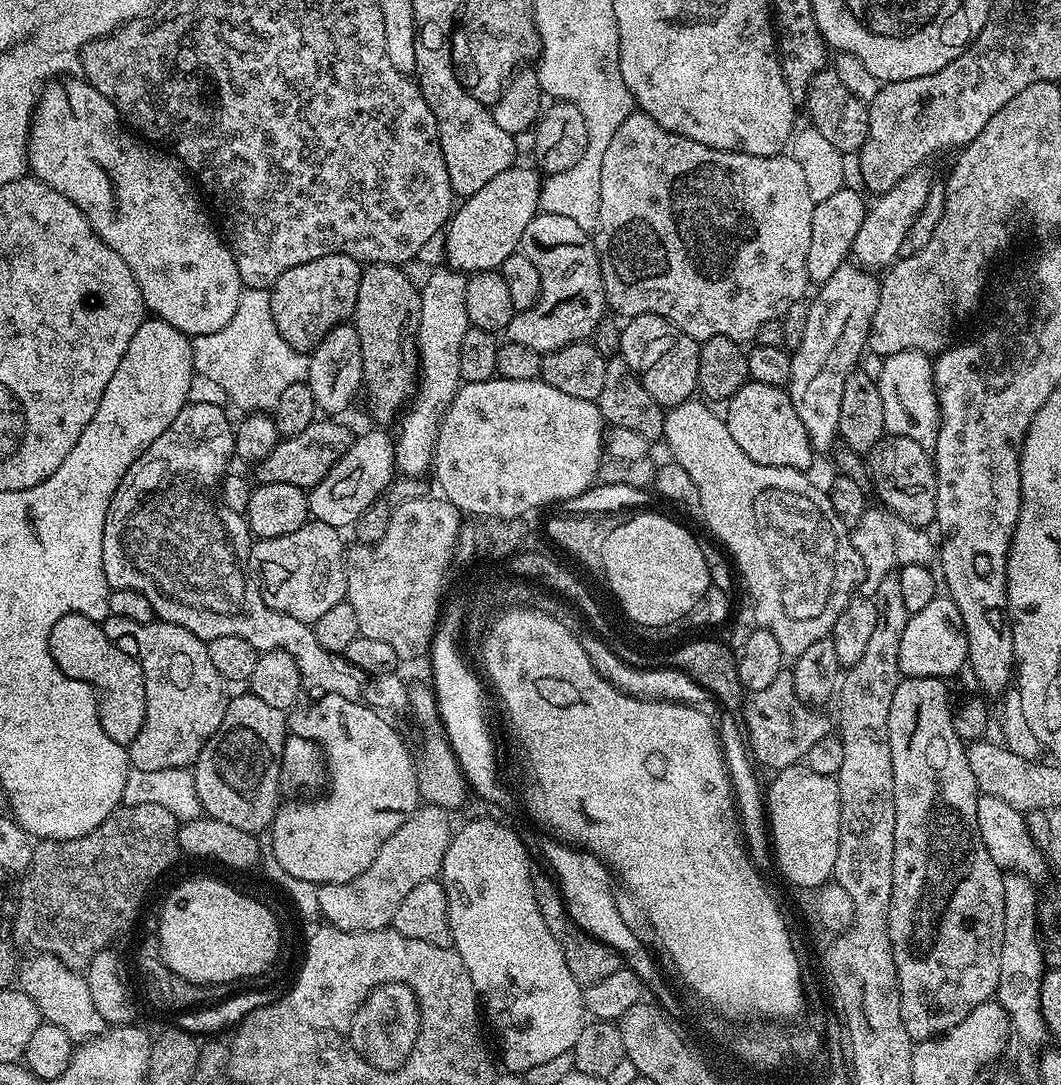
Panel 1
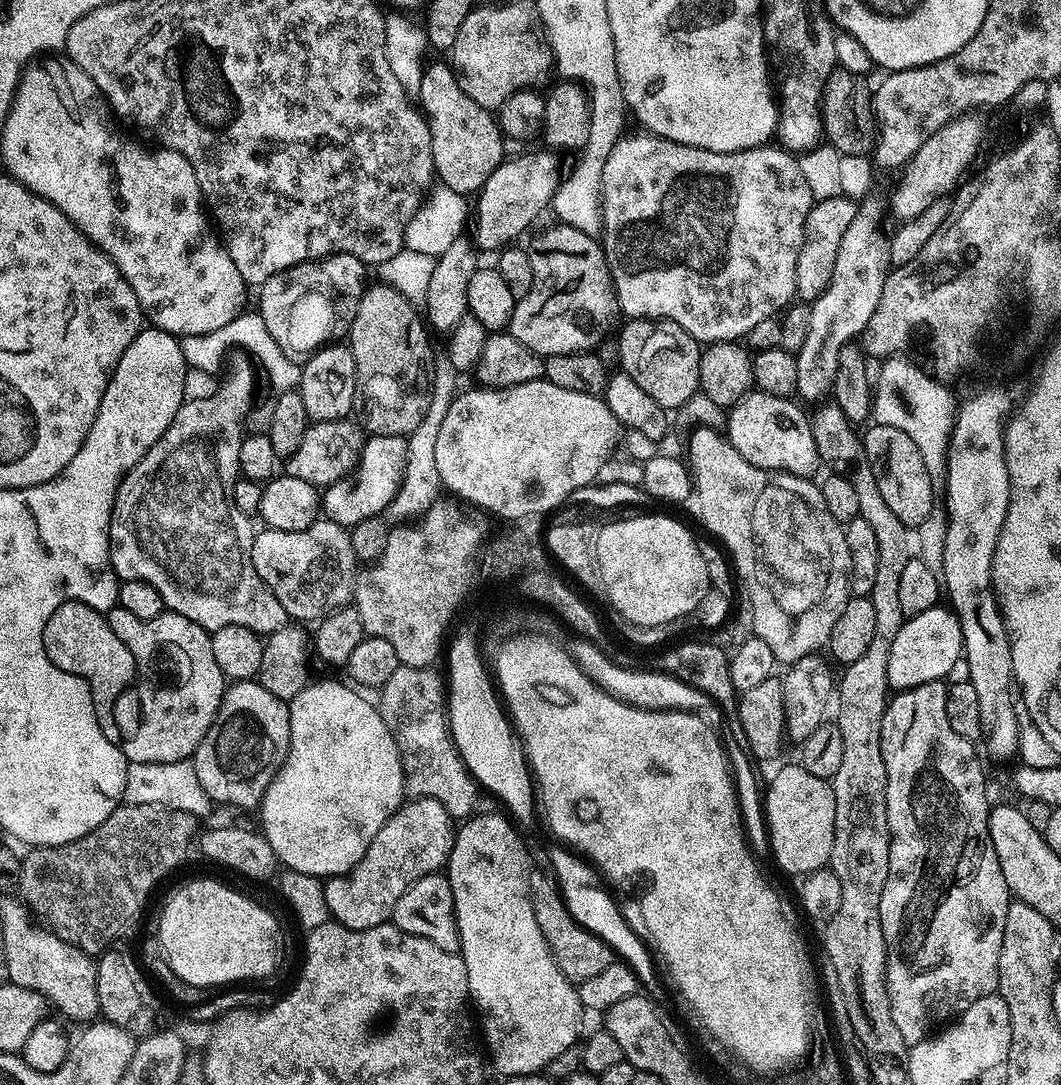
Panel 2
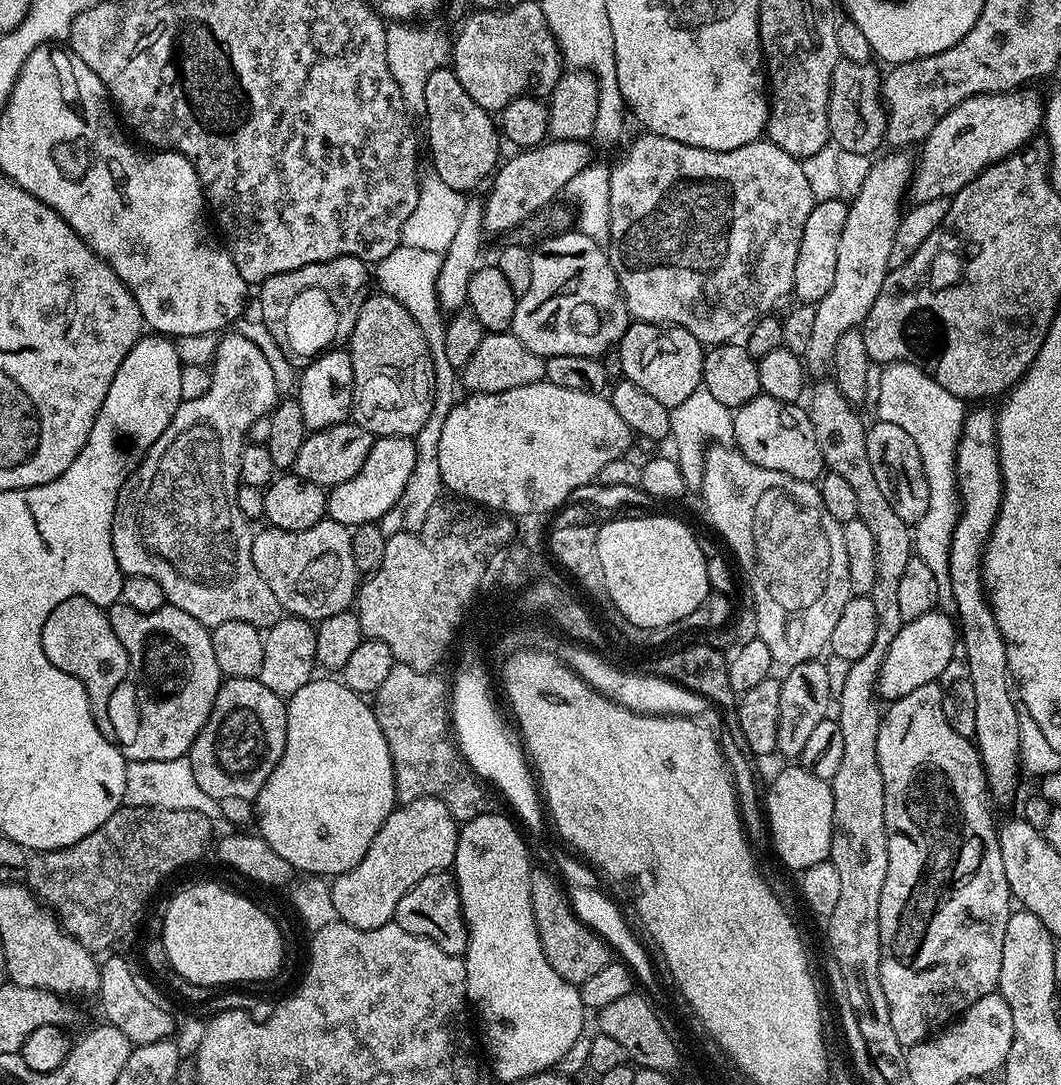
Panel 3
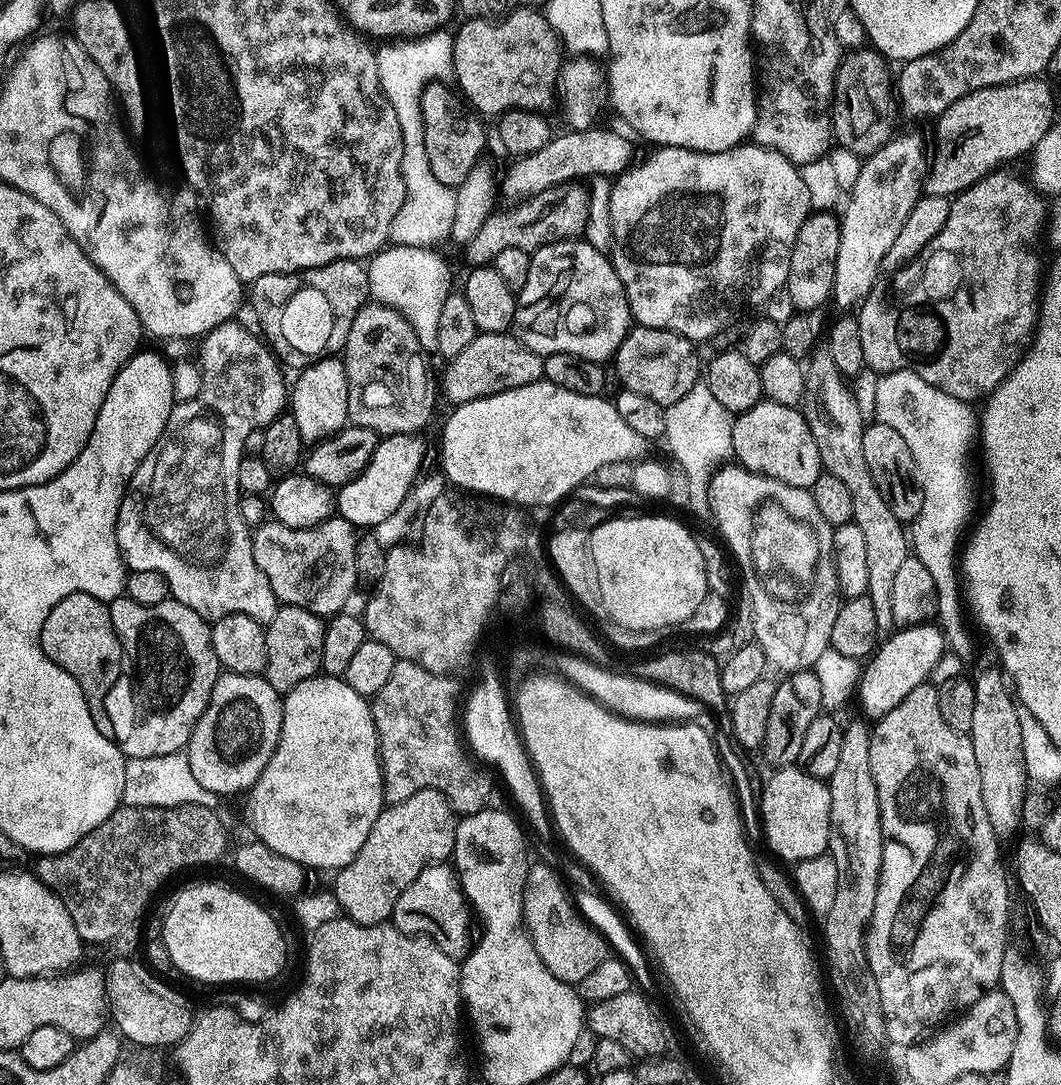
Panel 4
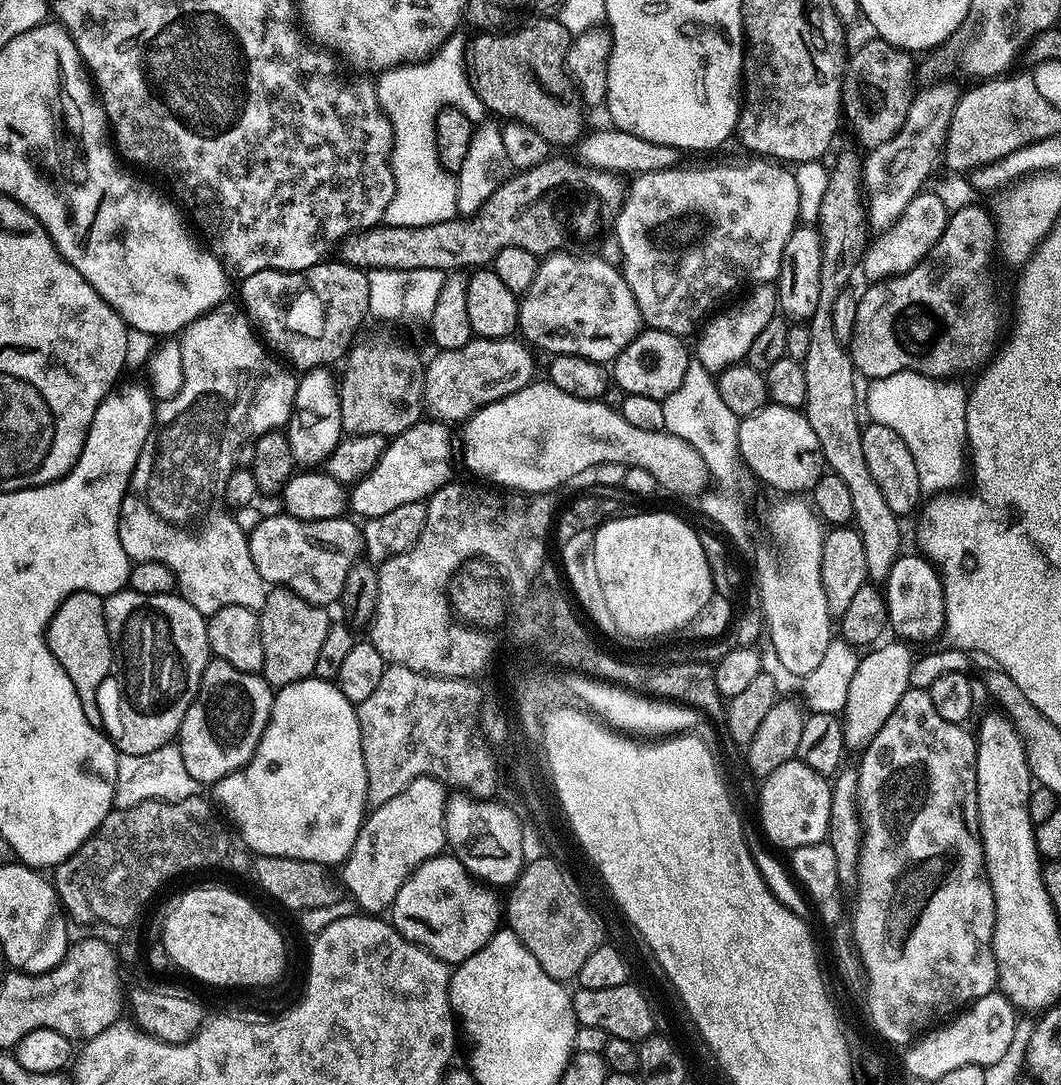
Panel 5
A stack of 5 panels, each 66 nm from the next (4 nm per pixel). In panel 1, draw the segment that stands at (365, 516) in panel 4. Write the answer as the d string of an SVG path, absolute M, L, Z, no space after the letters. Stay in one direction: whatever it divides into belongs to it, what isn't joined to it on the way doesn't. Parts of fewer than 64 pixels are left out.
M364 432L353 439L350 450L338 458L336 465L308 492L309 517L318 522L326 522L326 526L334 526L341 530L353 527L355 520L375 500L381 499L393 487L397 475L396 443L391 435L384 432Z

